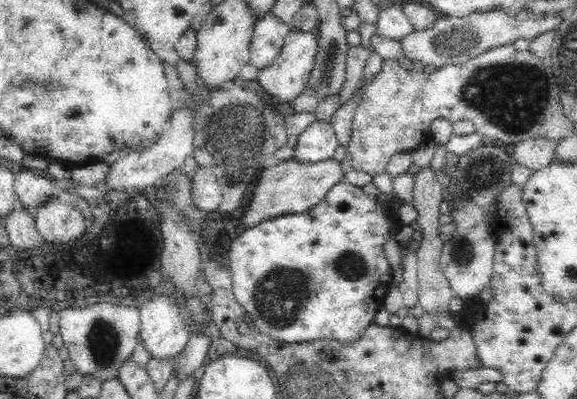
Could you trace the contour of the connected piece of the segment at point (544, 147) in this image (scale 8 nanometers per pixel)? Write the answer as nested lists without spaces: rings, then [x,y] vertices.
[[[528,138],[510,147],[511,157],[519,164],[538,171],[555,157],[557,142],[546,138]]]

